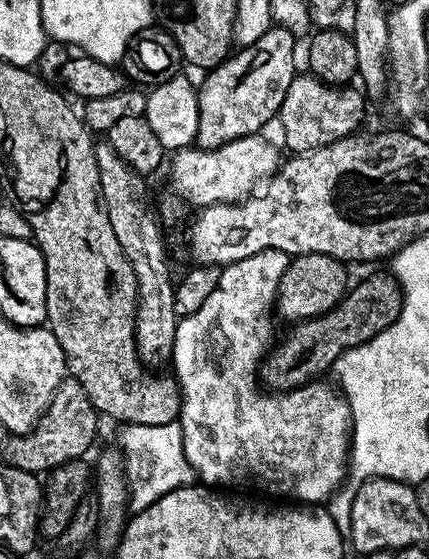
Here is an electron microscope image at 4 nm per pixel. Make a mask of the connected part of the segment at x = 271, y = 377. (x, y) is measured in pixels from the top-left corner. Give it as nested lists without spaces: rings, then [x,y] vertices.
[[[385,273],[385,275],[372,275],[369,279],[364,279],[360,284],[353,286],[340,300],[338,306],[330,309],[326,313],[314,316],[313,319],[305,319],[297,322],[296,327],[284,340],[277,342],[269,350],[265,360],[260,365],[258,379],[269,392],[279,393],[282,391],[292,391],[296,387],[305,387],[307,383],[319,380],[321,377],[333,370],[342,357],[350,349],[370,341],[378,333],[386,330],[393,321],[400,315],[400,306],[404,303],[404,292],[399,283],[396,282],[395,275]]]

